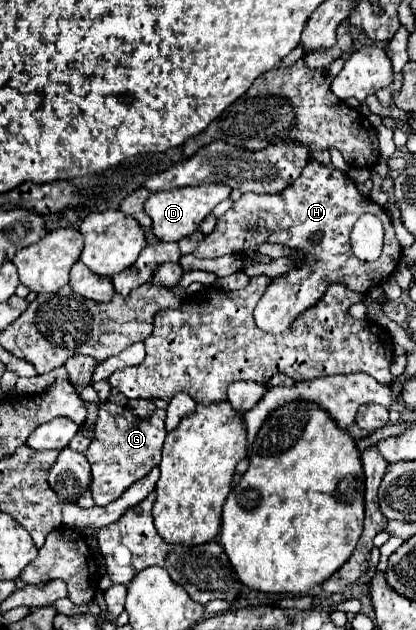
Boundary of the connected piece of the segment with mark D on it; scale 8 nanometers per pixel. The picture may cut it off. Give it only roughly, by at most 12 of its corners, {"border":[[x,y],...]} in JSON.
{"border":[[183,186],[153,192],[153,234],[177,242],[195,232],[231,188]]}

